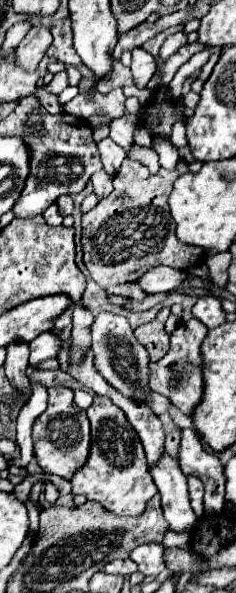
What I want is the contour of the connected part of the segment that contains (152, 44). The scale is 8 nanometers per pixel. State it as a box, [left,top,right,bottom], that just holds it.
[143,25,183,59]

